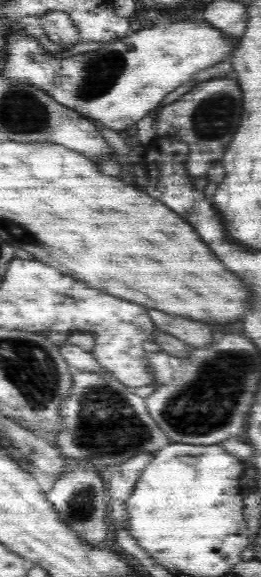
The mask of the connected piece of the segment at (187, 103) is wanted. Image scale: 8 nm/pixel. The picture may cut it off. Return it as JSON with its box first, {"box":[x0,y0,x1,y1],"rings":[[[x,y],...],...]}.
{"box":[156,78,243,176],"rings":[[[215,78],[207,80],[199,86],[195,86],[191,92],[176,95],[170,103],[161,105],[156,110],[156,136],[159,137],[182,137],[190,147],[191,156],[187,156],[187,170],[191,176],[207,176],[215,160],[219,160],[227,146],[231,144],[239,120],[243,116],[243,94],[235,80],[229,78]]]}

